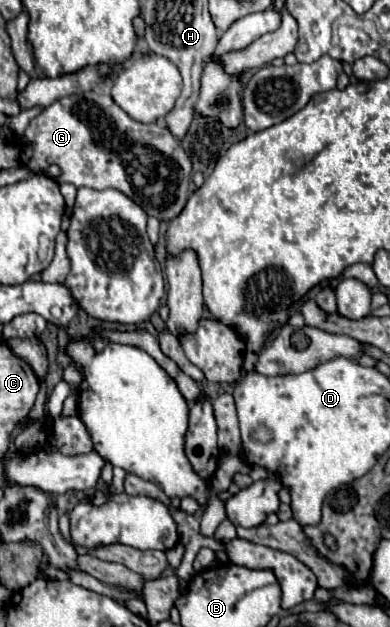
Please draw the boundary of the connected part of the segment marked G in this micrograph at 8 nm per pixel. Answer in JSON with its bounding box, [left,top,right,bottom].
[21,91,191,219]

